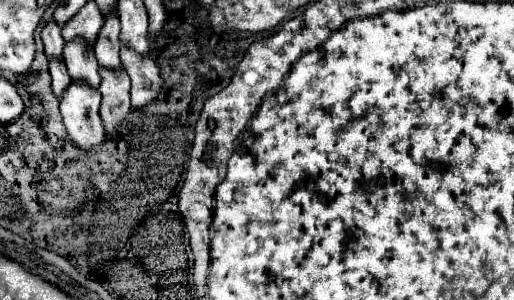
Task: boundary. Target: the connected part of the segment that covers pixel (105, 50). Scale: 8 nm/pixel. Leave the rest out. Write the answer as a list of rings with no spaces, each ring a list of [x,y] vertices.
[[[116,16],[106,18],[104,30],[100,30],[100,34],[98,34],[94,54],[96,54],[96,60],[102,68],[122,70],[122,62],[120,62],[120,20]]]

